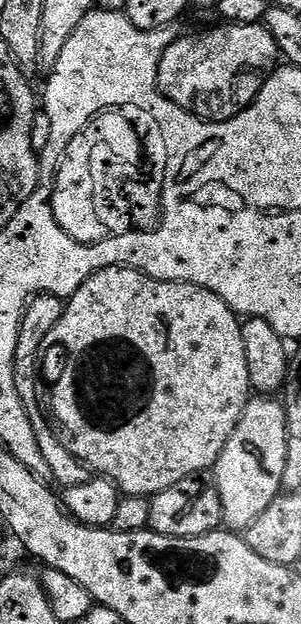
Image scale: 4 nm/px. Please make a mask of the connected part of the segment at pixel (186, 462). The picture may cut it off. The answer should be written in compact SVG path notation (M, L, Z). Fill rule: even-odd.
M109 267L84 281L76 293L65 300L60 321L56 321L56 329L44 337L42 346L44 354L40 363L50 375L54 375L54 388L50 391L49 414L57 424L54 432L60 437L60 445L72 453L72 457L80 457L95 476L110 479L123 496L144 495L153 497L164 489L172 489L176 481L184 481L209 472L217 463L224 445L228 445L228 437L232 437L232 429L240 421L244 409L252 398L252 388L248 377L248 361L244 358L244 337L242 323L234 310L216 293L191 283L173 283L163 279L153 279L134 267Z

